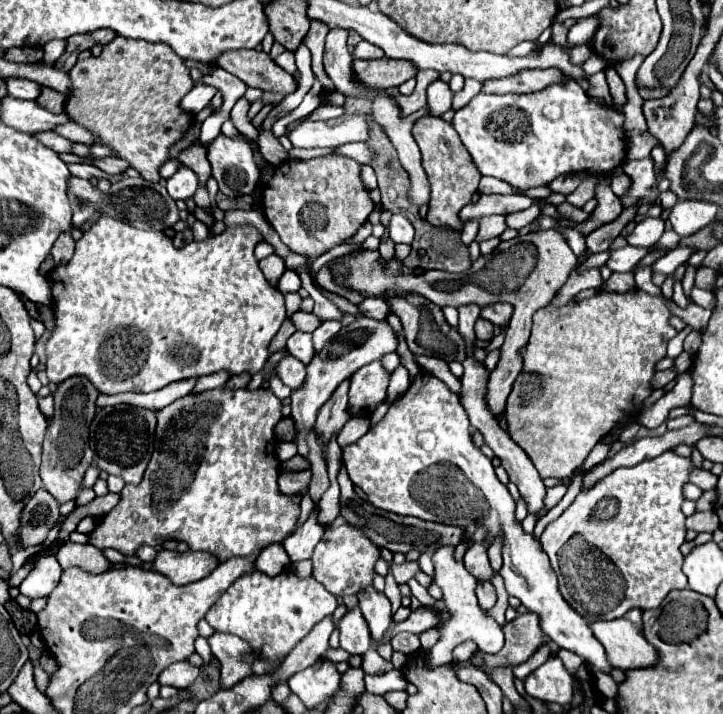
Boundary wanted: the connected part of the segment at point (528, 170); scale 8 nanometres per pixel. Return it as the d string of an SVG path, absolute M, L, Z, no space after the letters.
M573 78L531 94L477 94L467 106L455 112L451 124L483 176L501 178L519 190L545 186L561 174L579 170L609 174L625 160L623 114L619 114L613 106L607 108L595 100L589 100L585 90Z

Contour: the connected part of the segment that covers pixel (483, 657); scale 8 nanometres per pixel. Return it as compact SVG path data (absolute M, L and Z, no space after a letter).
M525 612L515 620L503 626L505 646L499 654L483 654L481 650L473 652L473 658L479 658L487 670L515 666L525 662L543 642L549 642L539 626L539 618L533 612Z

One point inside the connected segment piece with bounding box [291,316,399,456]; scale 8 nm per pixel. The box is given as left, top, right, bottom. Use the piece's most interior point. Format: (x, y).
(365, 340)

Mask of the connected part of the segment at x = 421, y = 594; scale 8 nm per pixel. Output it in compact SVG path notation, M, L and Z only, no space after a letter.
M411 578L407 584L409 584L409 588L411 588L411 594L413 594L421 604L425 604L425 606L429 606L429 608L433 608L435 600L427 594L427 588L423 588L415 578Z

